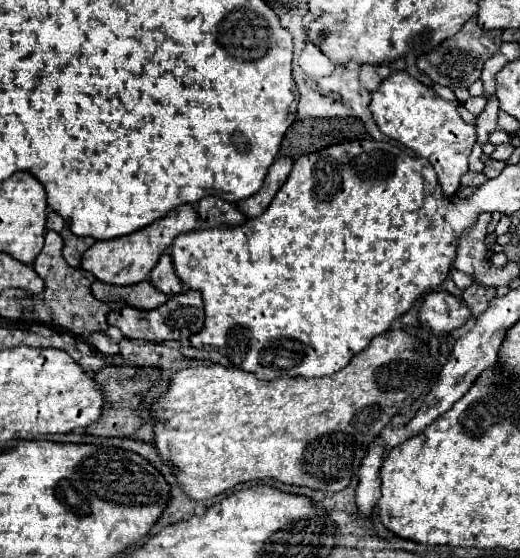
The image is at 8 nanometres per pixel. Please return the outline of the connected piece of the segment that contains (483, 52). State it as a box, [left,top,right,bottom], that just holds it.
[416,18,502,88]

